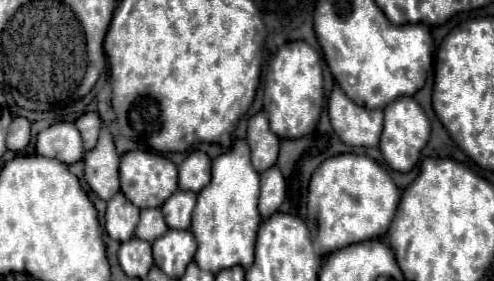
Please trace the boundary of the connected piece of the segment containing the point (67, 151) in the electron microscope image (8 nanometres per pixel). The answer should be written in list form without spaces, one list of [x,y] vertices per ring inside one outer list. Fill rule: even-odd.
[[[61,121],[55,123],[37,135],[37,155],[59,159],[67,165],[77,163],[83,157],[83,145],[75,123]]]

